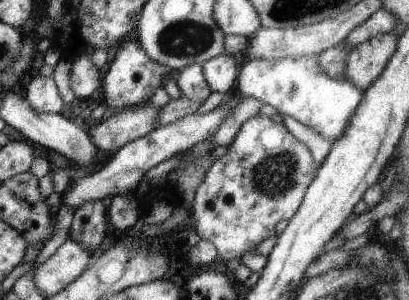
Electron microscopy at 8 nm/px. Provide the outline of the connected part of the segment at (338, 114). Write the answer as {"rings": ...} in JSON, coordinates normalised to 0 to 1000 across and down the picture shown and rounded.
{"rings":[[[775,187],[604,203],[584,237],[579,280],[594,323],[619,323],[645,347],[660,347],[692,380],[765,427],[809,477],[851,423],[863,370],[890,310],[839,257],[819,267],[800,253],[778,223]]]}

